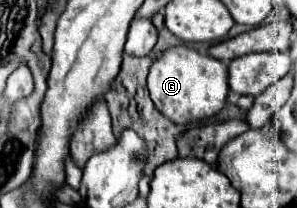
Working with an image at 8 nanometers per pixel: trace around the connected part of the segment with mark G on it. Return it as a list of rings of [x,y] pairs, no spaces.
[[[187,46],[169,48],[153,62],[147,78],[147,88],[155,108],[175,124],[191,124],[195,120],[215,116],[227,102],[229,68],[211,56],[203,56]]]

